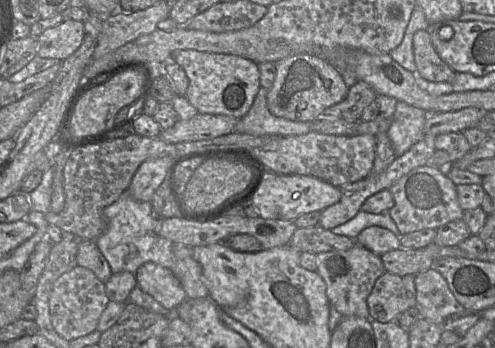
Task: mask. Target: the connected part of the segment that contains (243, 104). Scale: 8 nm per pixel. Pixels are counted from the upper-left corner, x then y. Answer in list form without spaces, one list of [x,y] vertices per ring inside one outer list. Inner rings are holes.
[[[184,49],[174,51],[171,59],[185,71],[189,80],[185,97],[200,114],[225,115],[239,120],[246,115],[261,87],[258,64],[245,57]]]

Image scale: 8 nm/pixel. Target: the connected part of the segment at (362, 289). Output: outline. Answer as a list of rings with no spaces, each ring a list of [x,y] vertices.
[[[356,243],[346,251],[328,251],[316,255],[317,273],[326,284],[326,295],[342,316],[370,319],[367,298],[376,280],[386,271],[381,257]]]

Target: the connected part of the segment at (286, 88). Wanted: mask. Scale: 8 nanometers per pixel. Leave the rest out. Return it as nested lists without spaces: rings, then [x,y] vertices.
[[[298,54],[276,61],[273,85],[267,90],[267,107],[274,116],[291,121],[312,122],[324,110],[341,102],[349,87],[340,73],[326,60],[313,54]]]

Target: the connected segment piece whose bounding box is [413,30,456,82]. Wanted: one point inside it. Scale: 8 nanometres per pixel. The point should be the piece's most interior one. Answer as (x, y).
(431, 67)

